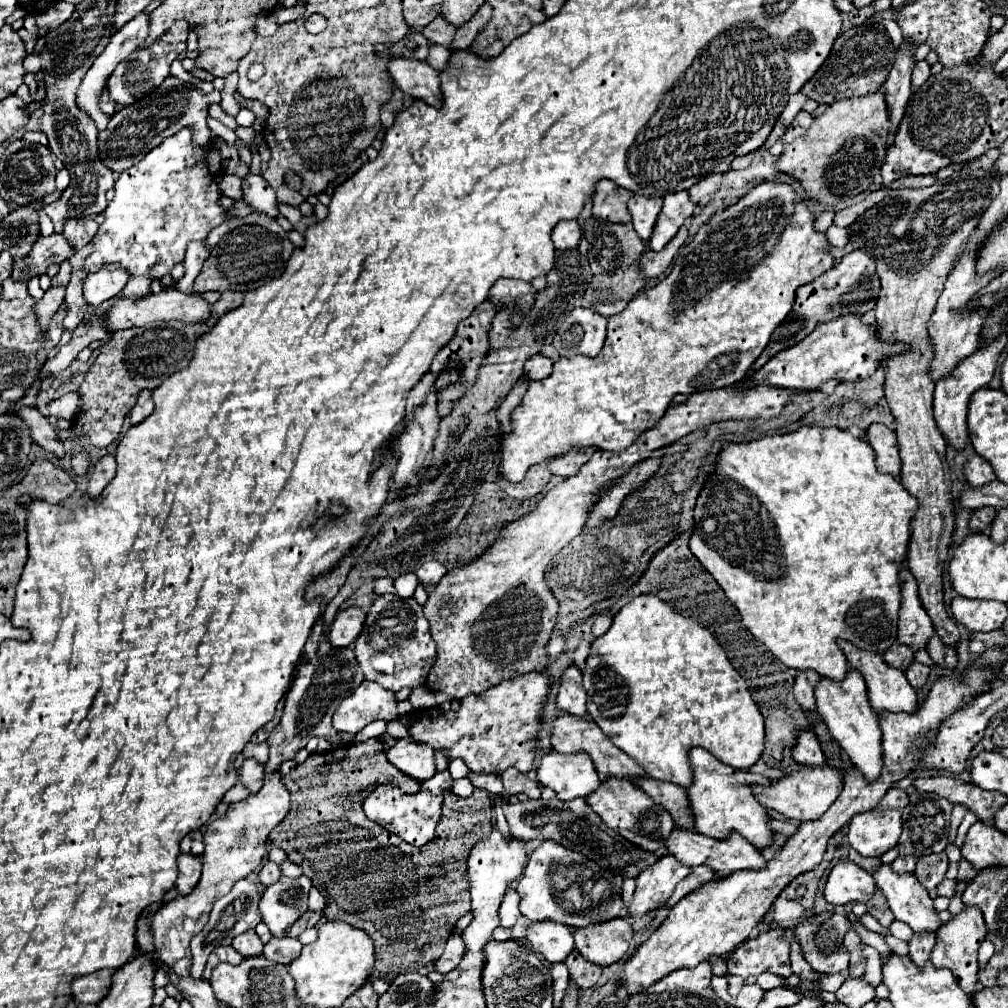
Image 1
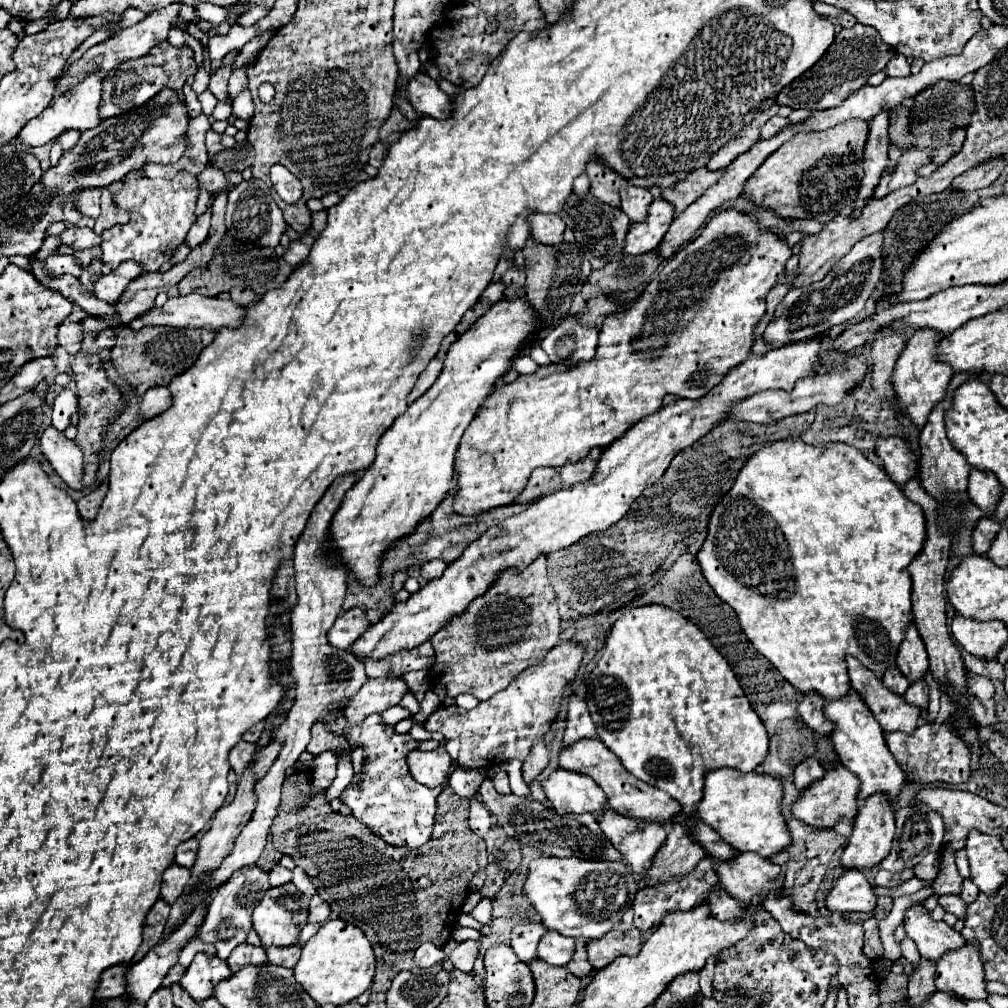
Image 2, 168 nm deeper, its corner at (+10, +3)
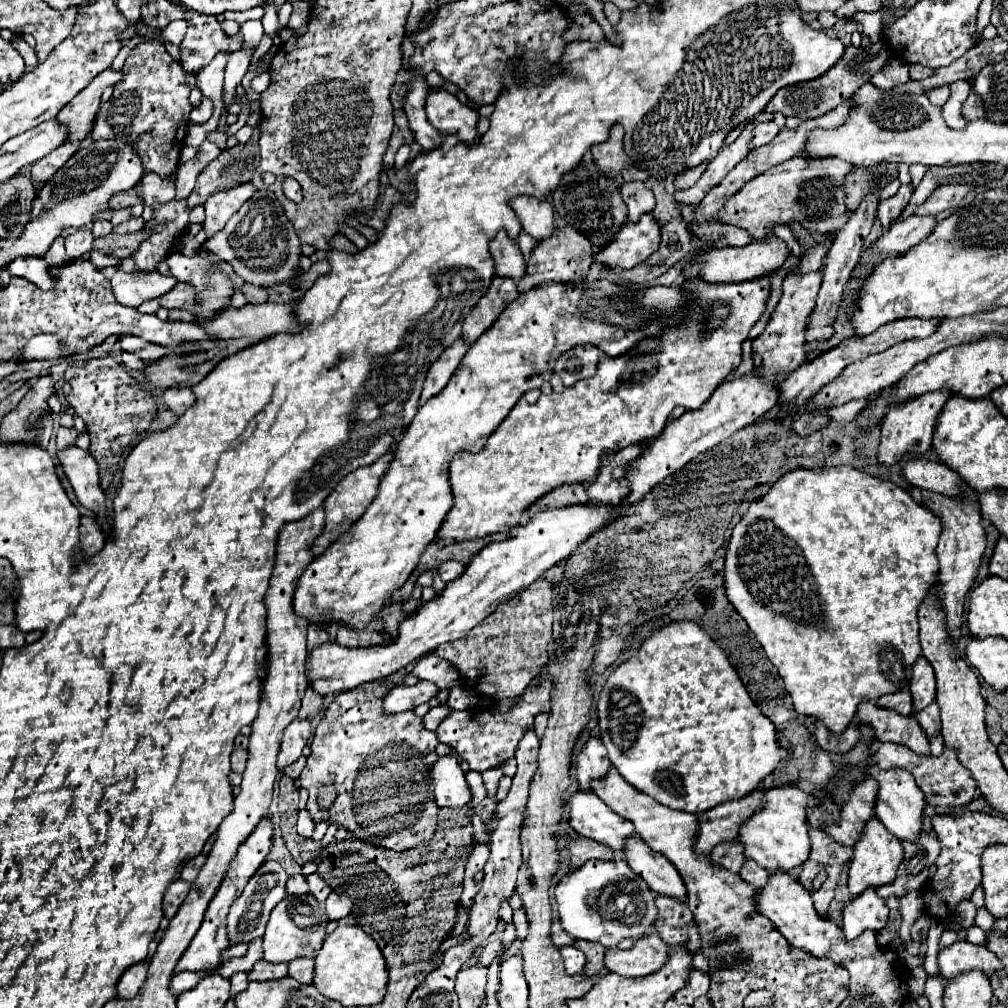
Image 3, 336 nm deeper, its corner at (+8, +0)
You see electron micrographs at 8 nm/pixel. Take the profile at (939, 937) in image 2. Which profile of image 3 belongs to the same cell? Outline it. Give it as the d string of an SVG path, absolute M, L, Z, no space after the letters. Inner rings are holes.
M956 941L938 951L938 967L942 977L950 979L952 975L970 969L982 969L984 973L992 973L996 971L996 967L1000 967L1000 961L996 961L996 955L992 955L992 951L988 951L984 945Z

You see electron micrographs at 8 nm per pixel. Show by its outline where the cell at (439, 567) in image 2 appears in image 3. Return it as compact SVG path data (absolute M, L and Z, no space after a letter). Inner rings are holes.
M446 561L442 563L438 569L436 569L436 575L448 583L452 579L456 579L456 575L460 575L460 571L464 571L464 563L458 563L458 561Z

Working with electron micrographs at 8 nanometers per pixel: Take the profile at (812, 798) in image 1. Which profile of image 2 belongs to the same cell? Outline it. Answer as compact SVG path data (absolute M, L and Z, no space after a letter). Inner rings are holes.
M844 766L832 768L826 772L826 776L818 782L814 782L806 792L802 792L802 798L794 804L792 812L798 820L806 822L808 826L814 828L834 828L838 824L840 818L856 818L858 814L858 776L854 776L850 770L846 770Z

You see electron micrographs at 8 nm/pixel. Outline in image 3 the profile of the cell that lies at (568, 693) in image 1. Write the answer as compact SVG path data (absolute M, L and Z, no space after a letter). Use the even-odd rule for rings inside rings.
M590 735L576 757L576 775L580 789L590 789L590 779L602 777L610 769L610 759L600 737Z

